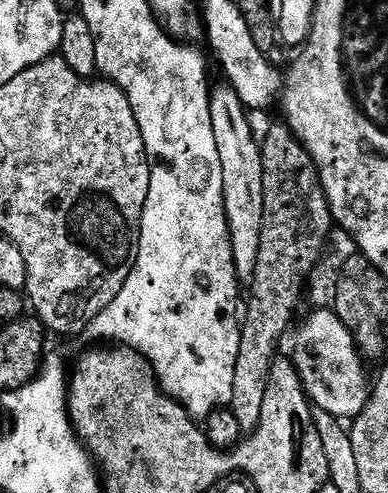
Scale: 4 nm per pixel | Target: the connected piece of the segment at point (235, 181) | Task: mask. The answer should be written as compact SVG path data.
M221 85L212 91L210 121L214 133L214 145L218 145L218 161L222 161L222 185L224 186L224 208L228 218L228 234L232 236L232 260L236 262L236 273L241 280L251 280L256 274L256 258L263 225L263 167L261 144L252 132L250 112L238 97L234 88Z

